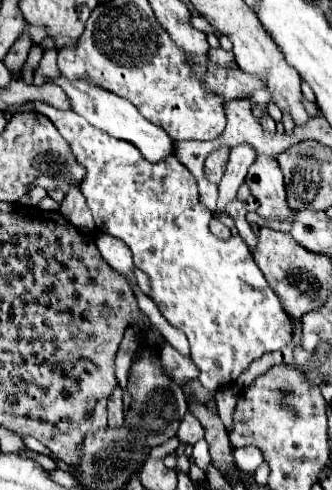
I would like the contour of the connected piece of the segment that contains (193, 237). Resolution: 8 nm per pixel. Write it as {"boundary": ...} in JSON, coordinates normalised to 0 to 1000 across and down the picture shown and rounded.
{"boundary":[[[96,206],[96,214],[169,255],[181,276],[211,292],[241,337],[259,345],[241,386],[283,439],[289,467],[355,484],[386,500],[404,541],[452,565],[452,610],[476,622],[488,647],[566,688],[578,737],[602,753],[602,778],[627,798],[645,802],[669,786],[711,778],[765,733],[789,729],[795,720],[843,716],[873,700],[880,655],[849,635],[837,606],[801,578],[777,541],[759,533],[741,496],[723,484],[663,492],[627,471],[639,431],[602,410],[590,365],[530,320],[506,320],[506,329],[476,333],[434,329],[398,292],[307,271],[253,247],[253,239],[217,227],[175,227],[120,206]]]}

